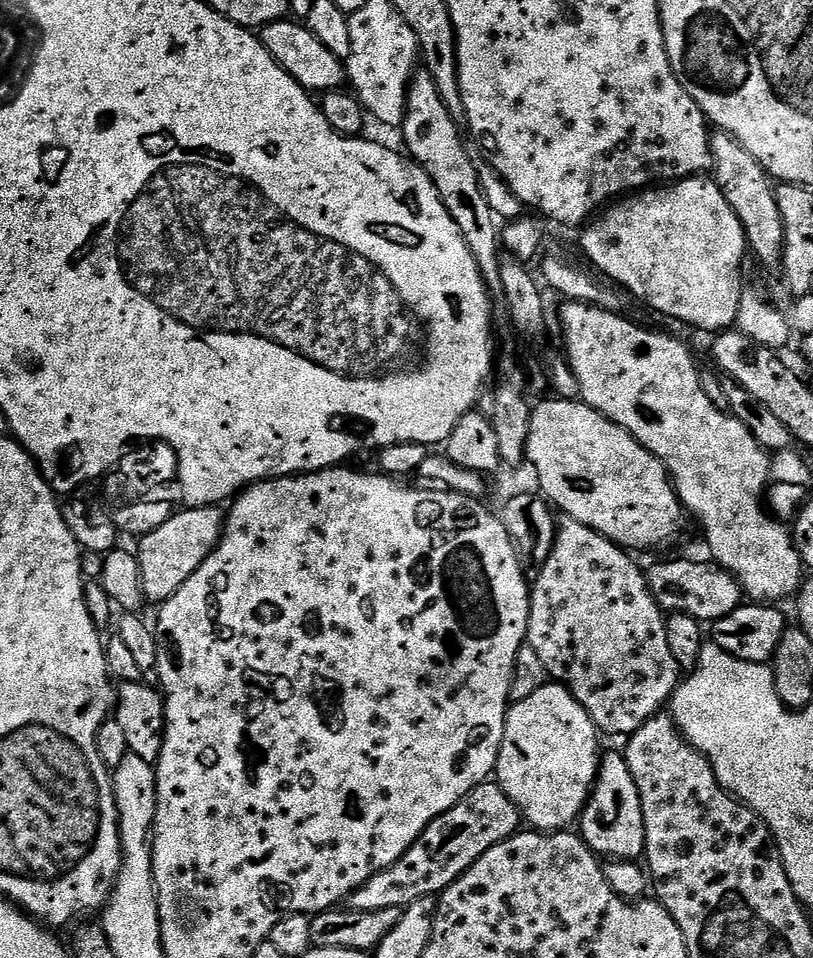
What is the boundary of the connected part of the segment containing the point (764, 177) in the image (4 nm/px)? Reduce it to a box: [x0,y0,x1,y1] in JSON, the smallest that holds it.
[711,131,784,273]

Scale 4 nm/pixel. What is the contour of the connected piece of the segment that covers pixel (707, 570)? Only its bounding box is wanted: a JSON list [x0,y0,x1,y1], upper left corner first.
[647,560,745,622]

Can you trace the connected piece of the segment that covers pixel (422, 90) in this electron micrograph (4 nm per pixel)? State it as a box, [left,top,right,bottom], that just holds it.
[402,71,502,290]

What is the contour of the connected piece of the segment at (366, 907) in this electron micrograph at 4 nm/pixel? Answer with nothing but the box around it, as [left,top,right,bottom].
[350,783,521,912]

